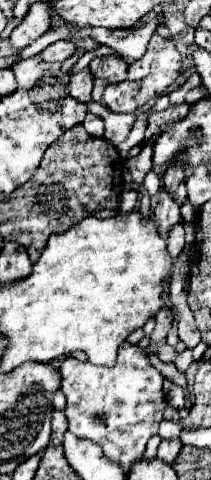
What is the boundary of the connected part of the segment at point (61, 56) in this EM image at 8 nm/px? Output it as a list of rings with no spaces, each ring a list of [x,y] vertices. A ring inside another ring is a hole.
[[[58,41],[58,43],[52,43],[50,47],[46,47],[40,55],[44,61],[66,61],[68,57],[72,57],[76,51],[76,45],[72,41]]]

